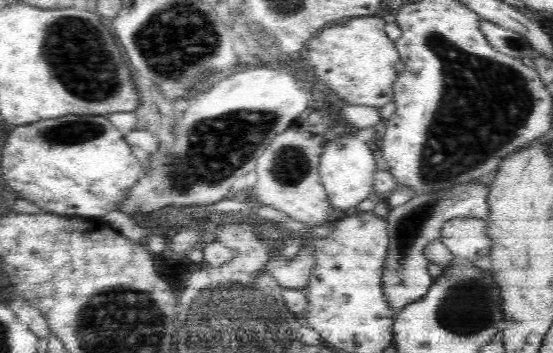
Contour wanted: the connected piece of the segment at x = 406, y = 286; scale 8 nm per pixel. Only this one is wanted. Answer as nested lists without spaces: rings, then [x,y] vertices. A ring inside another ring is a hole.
[[[478,180],[442,188],[438,193],[416,196],[404,205],[390,209],[386,217],[389,246],[382,273],[382,290],[394,310],[400,311],[426,295],[433,282],[428,269],[429,261],[424,253],[426,245],[440,241],[442,227],[454,217],[486,218],[489,210],[489,191],[490,185]]]

